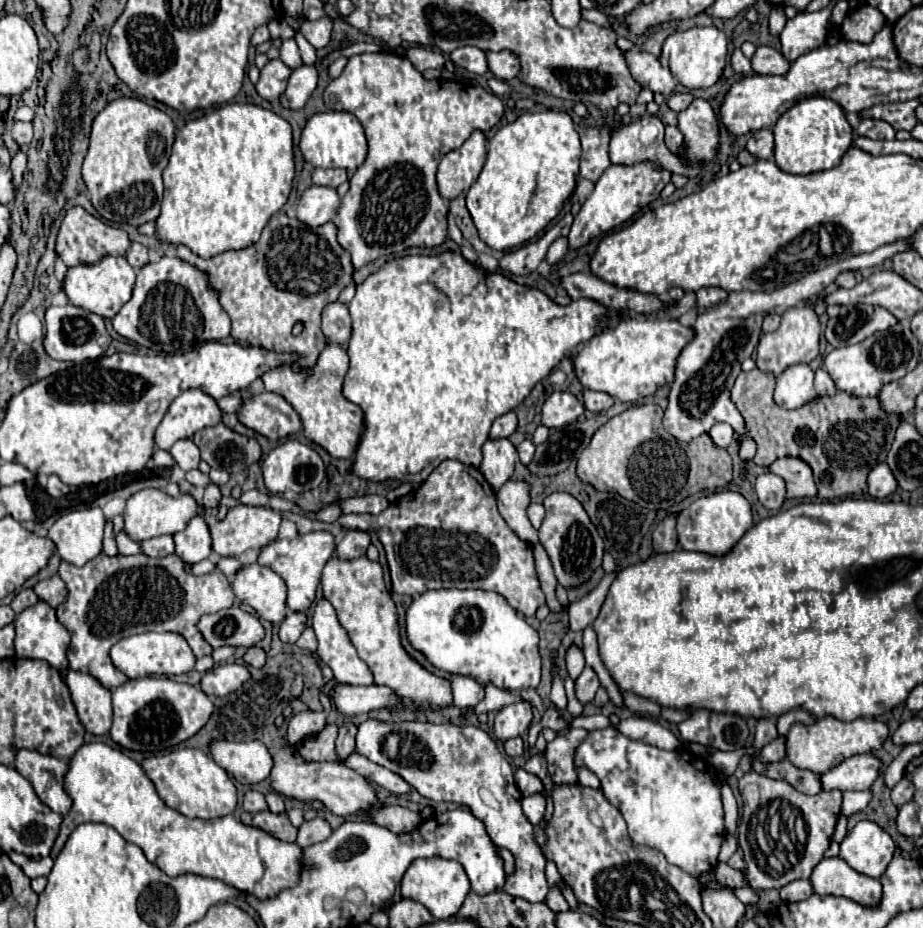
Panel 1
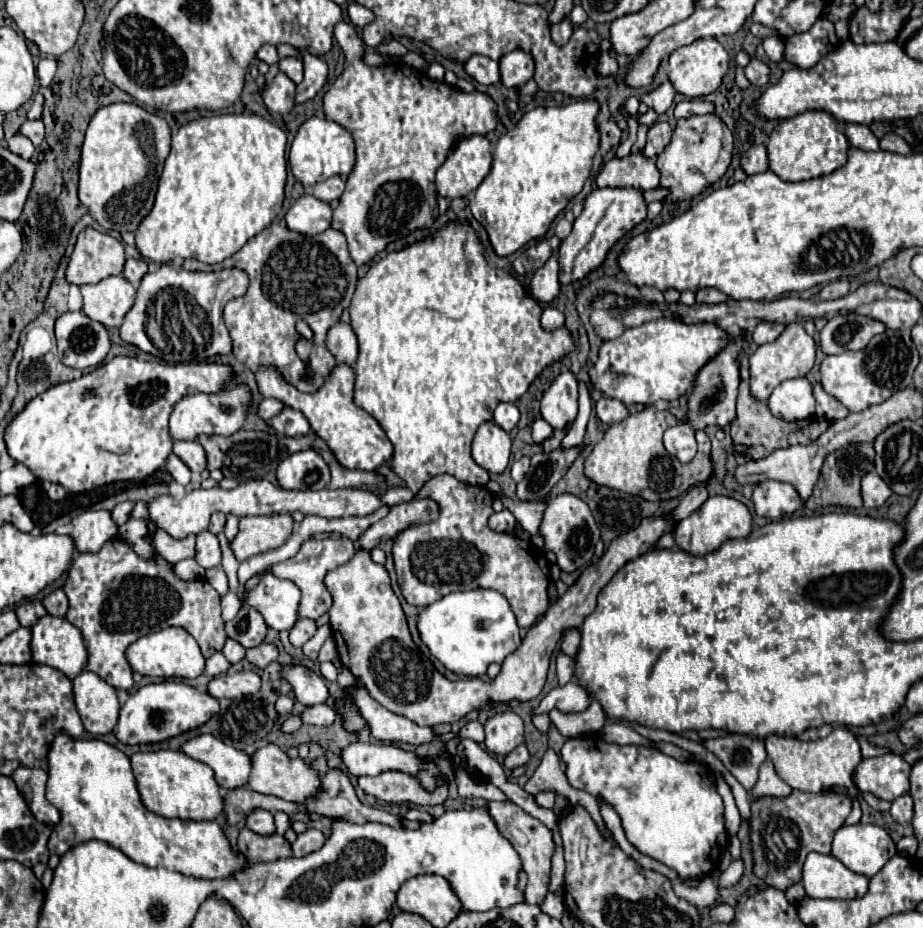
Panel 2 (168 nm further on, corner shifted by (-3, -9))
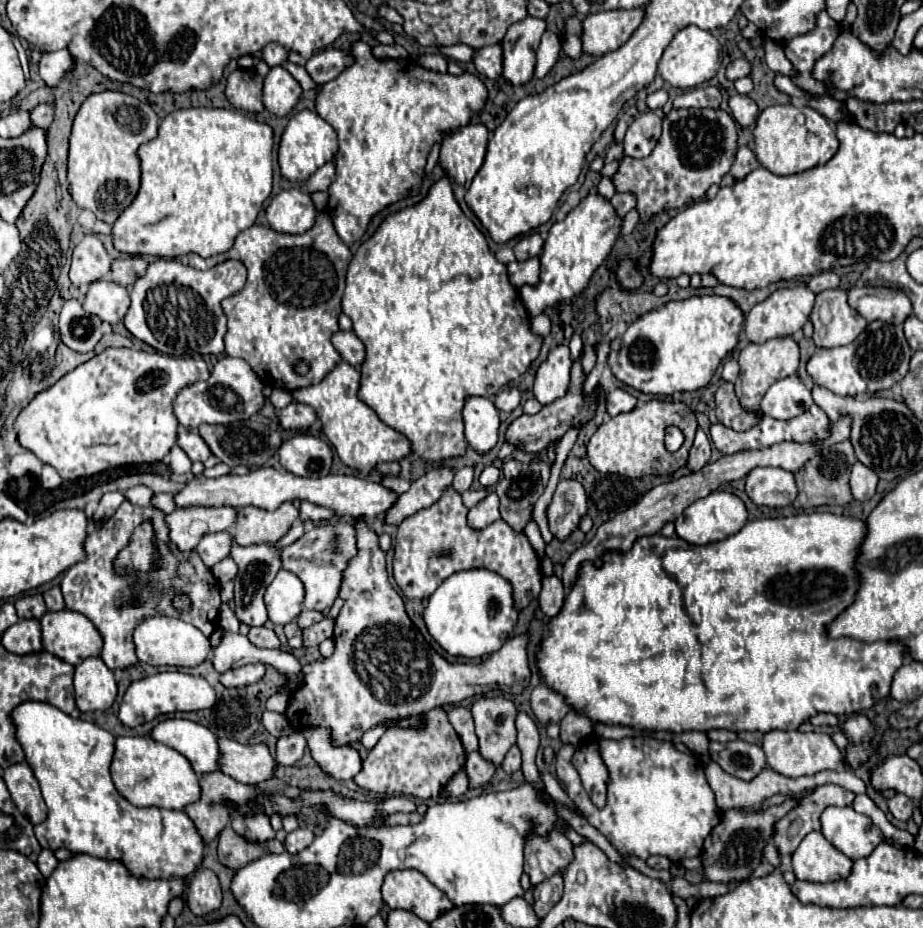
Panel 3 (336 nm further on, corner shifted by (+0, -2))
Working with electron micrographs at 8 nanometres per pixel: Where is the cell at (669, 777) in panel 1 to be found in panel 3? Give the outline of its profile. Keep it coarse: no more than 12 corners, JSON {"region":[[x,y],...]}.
{"region":[[652,736],[600,740],[596,808],[556,754],[574,806],[618,852],[700,856],[720,822],[698,758]]}

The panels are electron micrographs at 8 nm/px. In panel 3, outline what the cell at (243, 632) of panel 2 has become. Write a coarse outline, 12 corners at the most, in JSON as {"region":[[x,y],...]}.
{"region":[[272,544],[238,546],[236,618],[264,626],[264,590],[282,568]]}

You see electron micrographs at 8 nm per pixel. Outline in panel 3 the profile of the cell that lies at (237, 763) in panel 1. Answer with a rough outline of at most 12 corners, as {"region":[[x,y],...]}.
{"region":[[164,720],[150,736],[184,754],[196,774],[220,770],[218,738],[190,720]]}

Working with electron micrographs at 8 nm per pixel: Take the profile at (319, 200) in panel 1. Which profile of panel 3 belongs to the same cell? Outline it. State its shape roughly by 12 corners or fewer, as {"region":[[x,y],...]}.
{"region":[[298,188],[274,196],[266,210],[270,228],[306,232],[318,210]]}

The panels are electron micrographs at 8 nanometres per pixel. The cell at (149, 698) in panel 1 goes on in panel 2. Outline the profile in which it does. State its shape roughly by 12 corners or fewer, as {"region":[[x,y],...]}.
{"region":[[191,685],[137,689],[119,711],[125,745],[157,743],[219,713]]}

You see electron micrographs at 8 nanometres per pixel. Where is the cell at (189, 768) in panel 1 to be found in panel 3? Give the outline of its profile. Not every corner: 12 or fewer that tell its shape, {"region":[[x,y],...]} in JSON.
{"region":[[142,736],[116,738],[112,780],[134,806],[200,800],[188,758]]}

